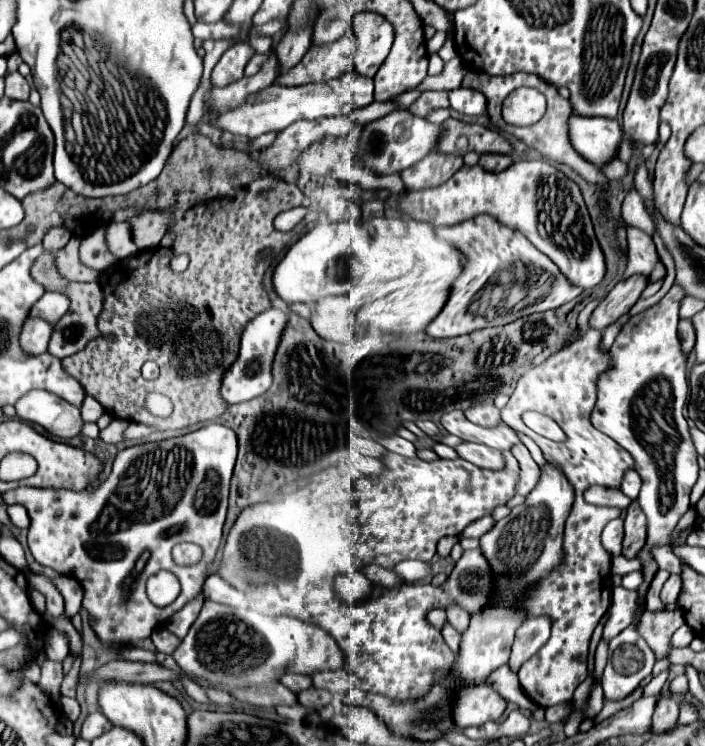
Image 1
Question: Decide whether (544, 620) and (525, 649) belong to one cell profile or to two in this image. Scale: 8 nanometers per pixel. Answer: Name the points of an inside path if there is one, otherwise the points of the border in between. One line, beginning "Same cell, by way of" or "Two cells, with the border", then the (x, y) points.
Same cell, by way of (535, 643)

